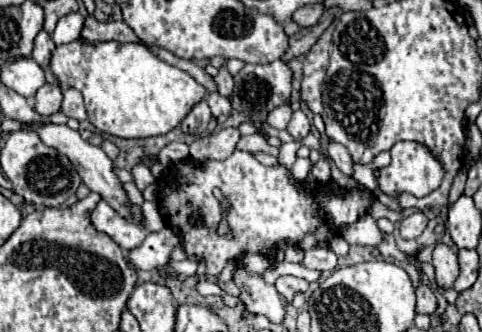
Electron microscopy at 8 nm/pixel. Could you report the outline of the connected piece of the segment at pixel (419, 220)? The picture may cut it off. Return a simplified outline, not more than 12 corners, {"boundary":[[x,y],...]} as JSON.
{"boundary":[[414,212],[400,224],[400,234],[418,238],[428,224],[424,212]]}

